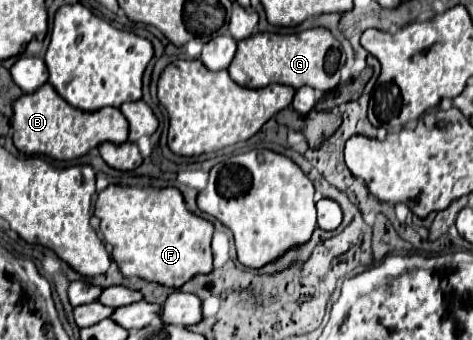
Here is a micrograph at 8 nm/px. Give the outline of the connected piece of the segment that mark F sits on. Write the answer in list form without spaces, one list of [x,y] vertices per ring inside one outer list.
[[[108,185],[104,191],[98,193],[94,215],[100,219],[100,231],[106,239],[106,243],[112,245],[112,257],[118,263],[124,277],[138,275],[146,281],[154,281],[154,283],[160,283],[166,287],[180,289],[194,275],[212,271],[210,241],[214,235],[214,225],[202,217],[192,215],[184,205],[182,193],[174,187],[140,189],[140,187]]]

